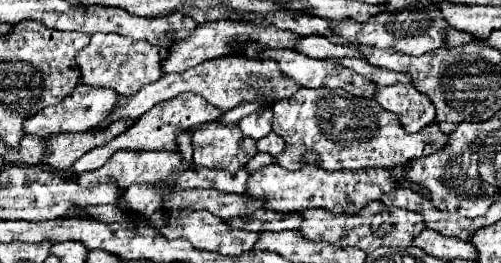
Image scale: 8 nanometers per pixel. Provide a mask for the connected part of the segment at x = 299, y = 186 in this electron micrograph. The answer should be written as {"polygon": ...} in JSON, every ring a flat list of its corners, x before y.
{"polygon":[[276,162,248,174,246,196,264,200,266,210,274,212,300,212,306,208,324,208,332,214,356,214,372,200,380,200,380,194,392,190,392,176,386,168,364,168,364,170,340,170,328,174,326,170,316,170,306,166,304,170,284,170]]}

